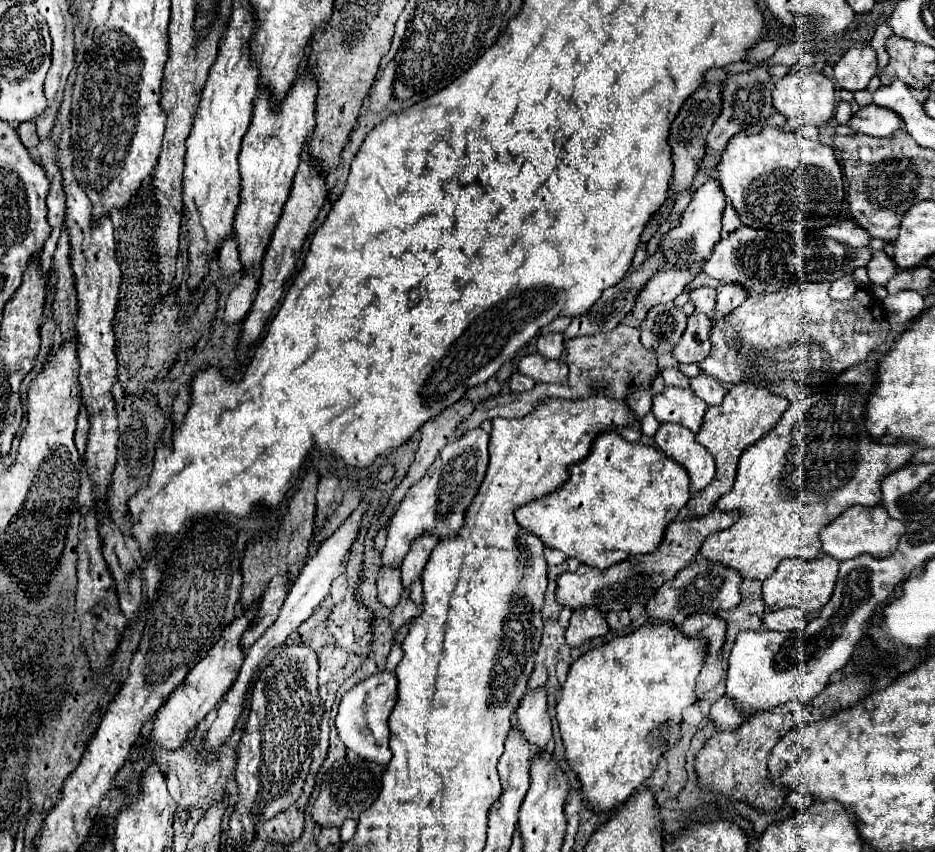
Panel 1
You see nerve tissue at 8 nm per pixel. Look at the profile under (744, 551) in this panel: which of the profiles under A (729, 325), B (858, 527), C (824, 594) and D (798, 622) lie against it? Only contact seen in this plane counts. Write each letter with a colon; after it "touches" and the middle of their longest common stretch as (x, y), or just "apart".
A: touches (854, 366)
B: touches (839, 515)
C: touches (789, 557)
D: apart

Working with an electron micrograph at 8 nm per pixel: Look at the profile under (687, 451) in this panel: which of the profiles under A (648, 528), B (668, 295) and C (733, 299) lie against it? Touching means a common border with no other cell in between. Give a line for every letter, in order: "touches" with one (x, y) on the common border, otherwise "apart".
A: touches (677, 463)
B: apart
C: apart

